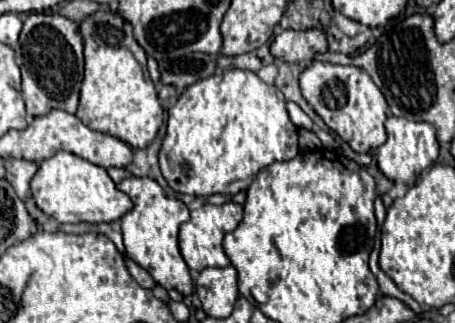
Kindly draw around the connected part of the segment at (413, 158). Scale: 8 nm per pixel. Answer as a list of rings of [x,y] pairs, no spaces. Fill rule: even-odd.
[[[389,116],[385,122],[385,130],[387,130],[387,142],[377,150],[379,170],[389,180],[405,182],[407,186],[411,186],[421,176],[421,172],[427,170],[439,156],[439,142],[435,128],[429,122],[411,122],[405,118]]]

